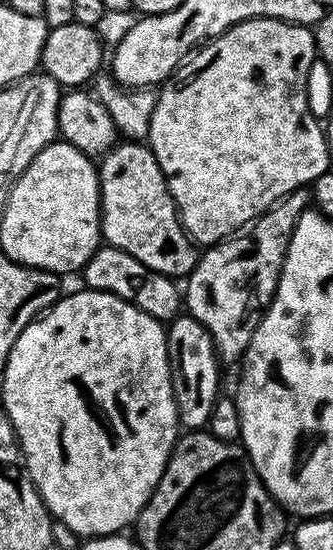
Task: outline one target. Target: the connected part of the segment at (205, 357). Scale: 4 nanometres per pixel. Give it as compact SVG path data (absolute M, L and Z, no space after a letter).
M178 316L168 323L165 332L165 343L169 353L169 371L171 372L175 404L177 405L178 423L186 431L200 431L202 428L208 427L211 408L217 403L219 397L217 385L221 382L221 369L223 369L223 366L217 357L217 349L207 332L207 328L203 328L203 324L199 324L199 320L188 316Z

